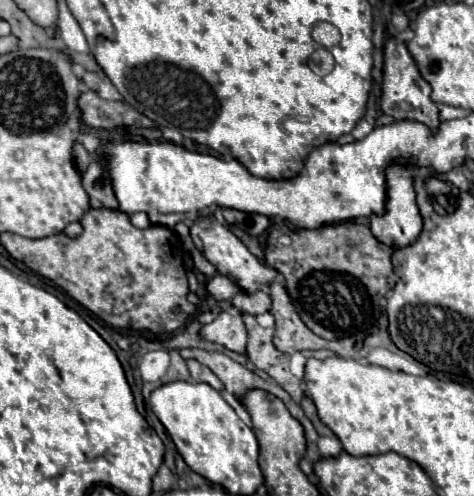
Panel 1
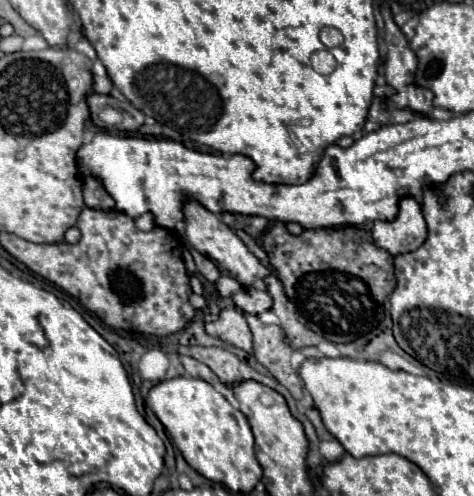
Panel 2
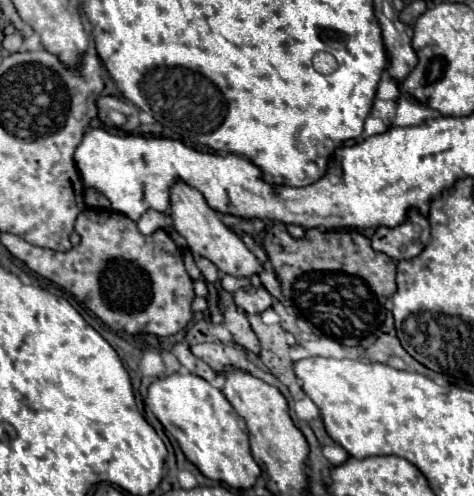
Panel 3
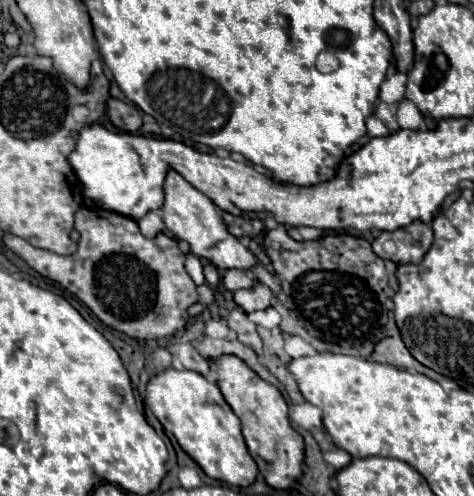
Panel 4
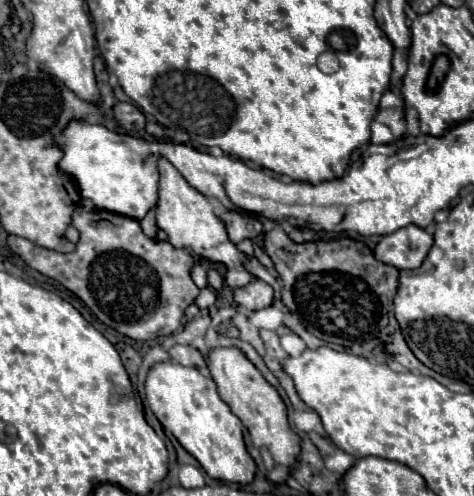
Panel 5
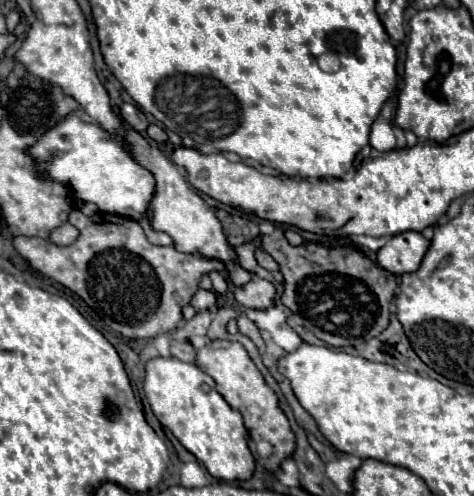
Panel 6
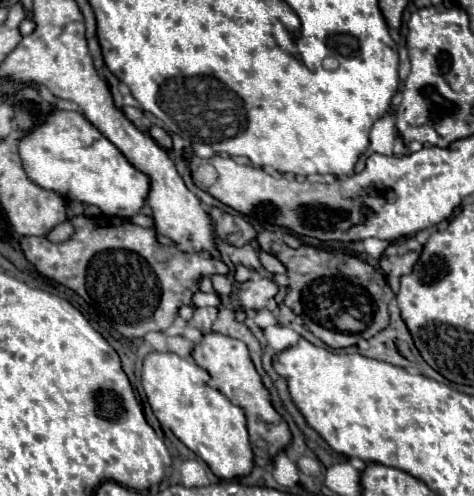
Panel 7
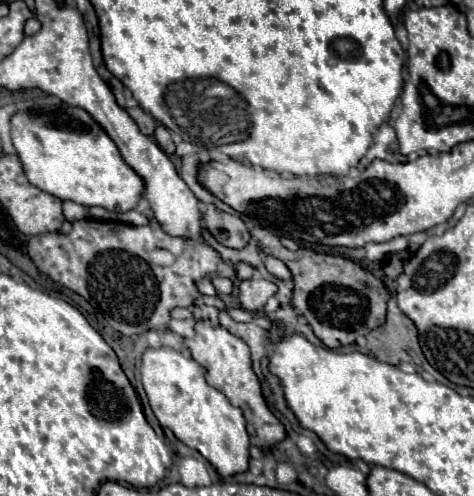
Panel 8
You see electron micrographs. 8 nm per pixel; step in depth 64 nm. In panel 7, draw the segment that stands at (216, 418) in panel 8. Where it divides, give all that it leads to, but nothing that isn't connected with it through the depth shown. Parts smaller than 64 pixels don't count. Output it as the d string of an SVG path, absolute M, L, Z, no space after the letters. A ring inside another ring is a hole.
M150 352L144 358L142 386L158 422L196 452L218 478L232 480L246 476L254 466L254 454L248 442L244 412L216 388L210 388L208 380L210 376L204 368L174 352Z

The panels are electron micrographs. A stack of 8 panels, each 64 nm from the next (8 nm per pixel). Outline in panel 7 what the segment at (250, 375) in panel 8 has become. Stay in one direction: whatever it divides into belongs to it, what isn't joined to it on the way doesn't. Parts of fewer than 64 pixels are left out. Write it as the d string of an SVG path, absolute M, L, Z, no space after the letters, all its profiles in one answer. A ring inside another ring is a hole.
M206 332L206 334L202 334L202 340L194 346L192 358L198 366L202 366L210 374L212 388L220 390L232 404L236 404L244 410L246 420L248 420L248 432L250 432L252 446L256 446L258 440L264 440L268 450L272 450L270 456L274 456L278 450L288 446L288 442L292 440L288 424L272 408L270 394L264 388L250 356L248 356L248 348L246 348L244 342L240 342L236 338L230 338L230 336L220 336L218 332Z

